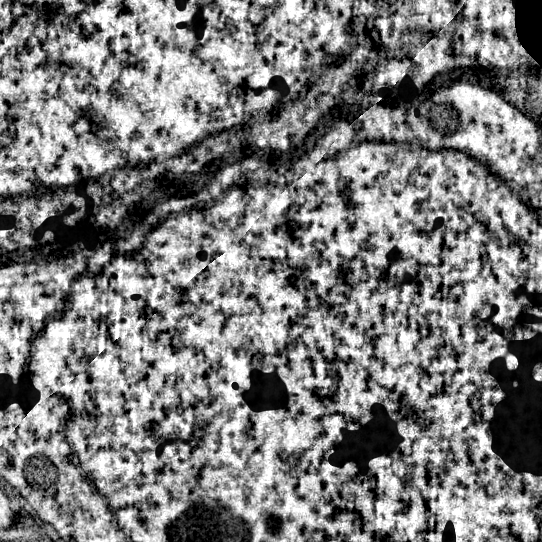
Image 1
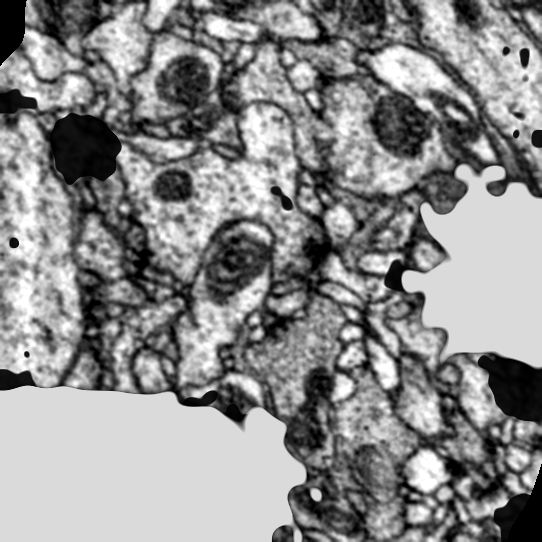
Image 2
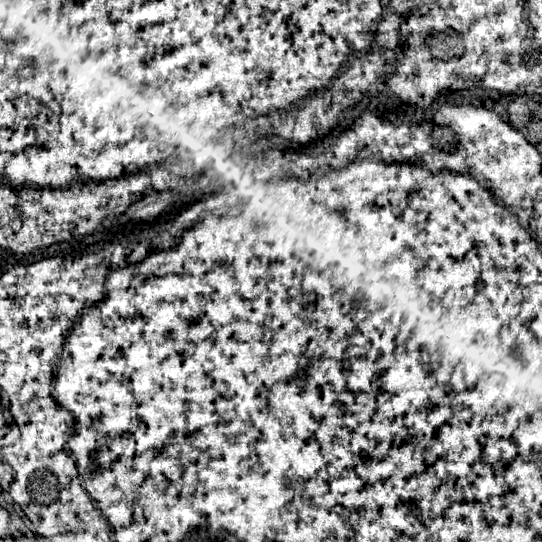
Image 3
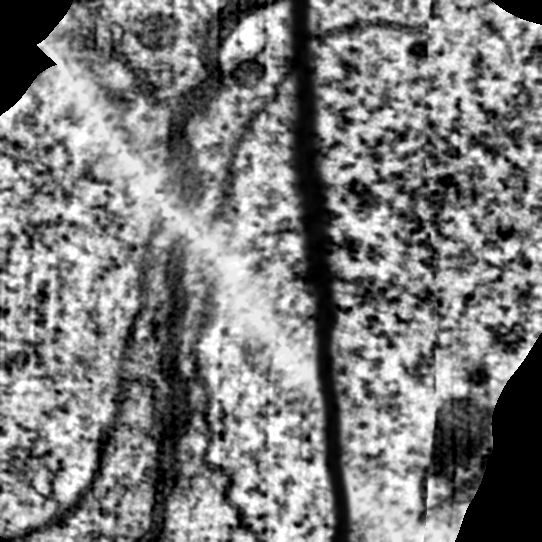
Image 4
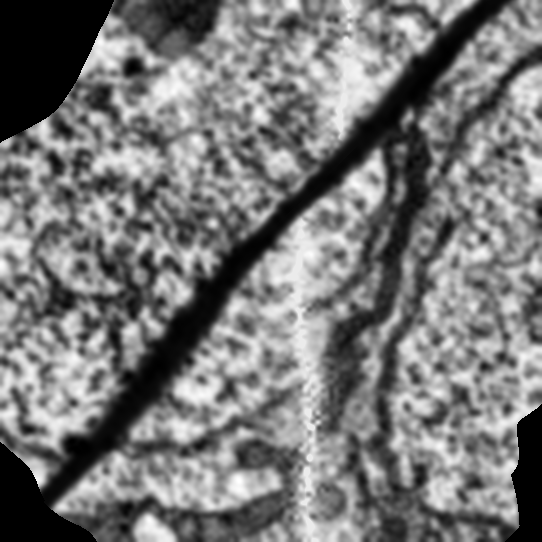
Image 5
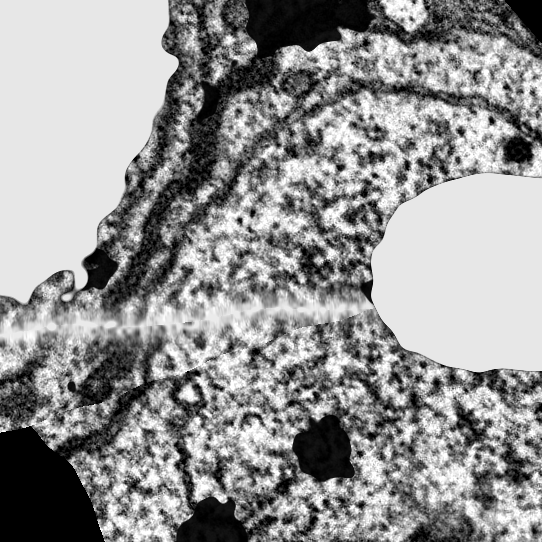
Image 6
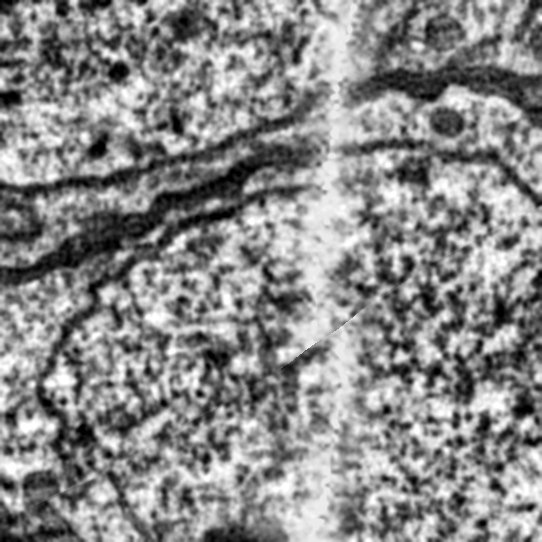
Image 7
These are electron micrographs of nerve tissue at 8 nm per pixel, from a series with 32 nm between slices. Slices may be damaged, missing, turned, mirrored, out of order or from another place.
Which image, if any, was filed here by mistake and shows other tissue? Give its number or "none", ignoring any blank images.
2

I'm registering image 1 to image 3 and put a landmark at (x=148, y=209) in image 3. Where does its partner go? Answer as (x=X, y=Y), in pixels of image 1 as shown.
(x=108, y=212)

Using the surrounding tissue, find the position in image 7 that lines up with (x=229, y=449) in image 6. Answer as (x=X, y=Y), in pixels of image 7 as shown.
(x=106, y=362)

